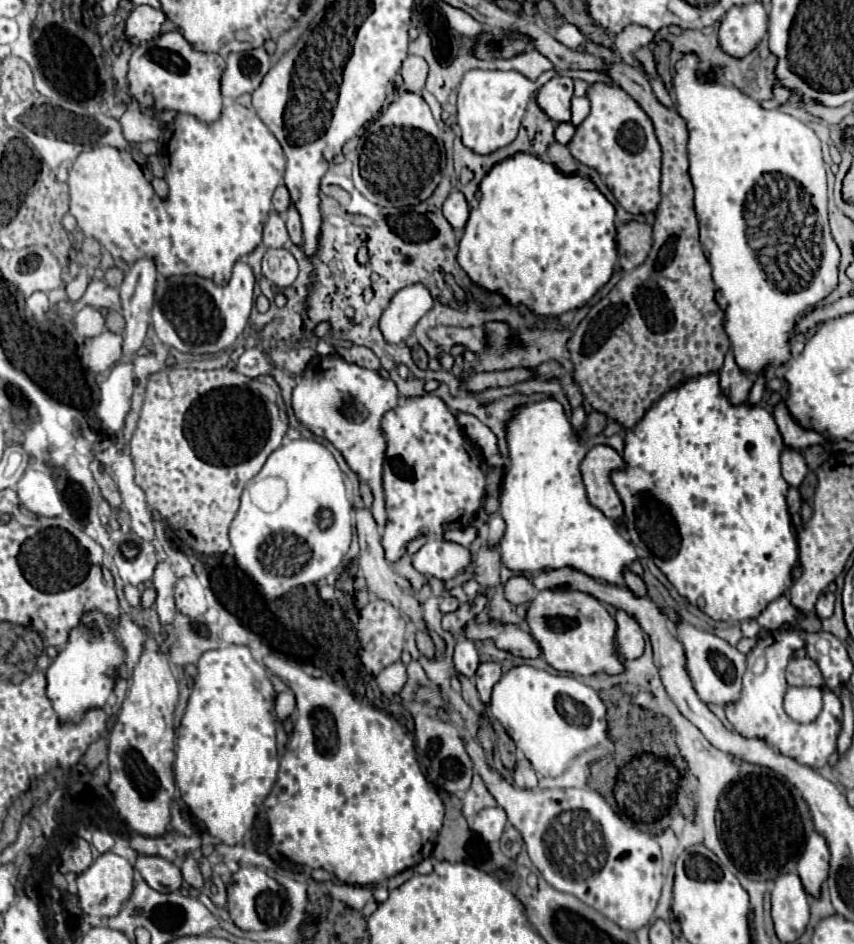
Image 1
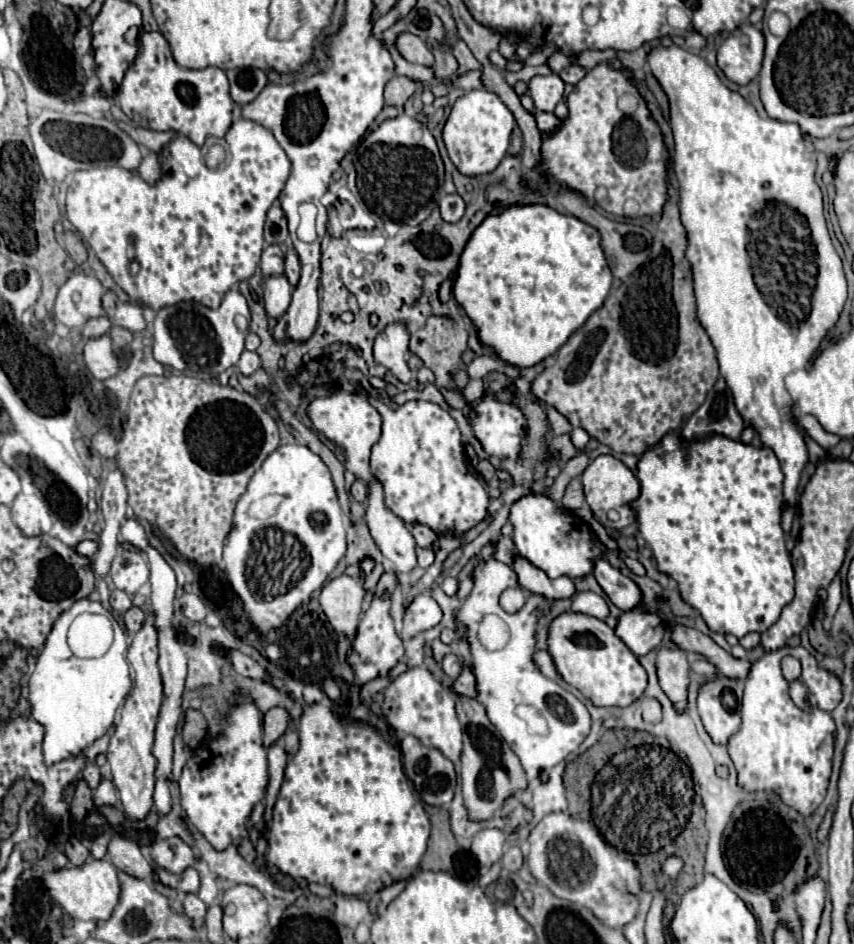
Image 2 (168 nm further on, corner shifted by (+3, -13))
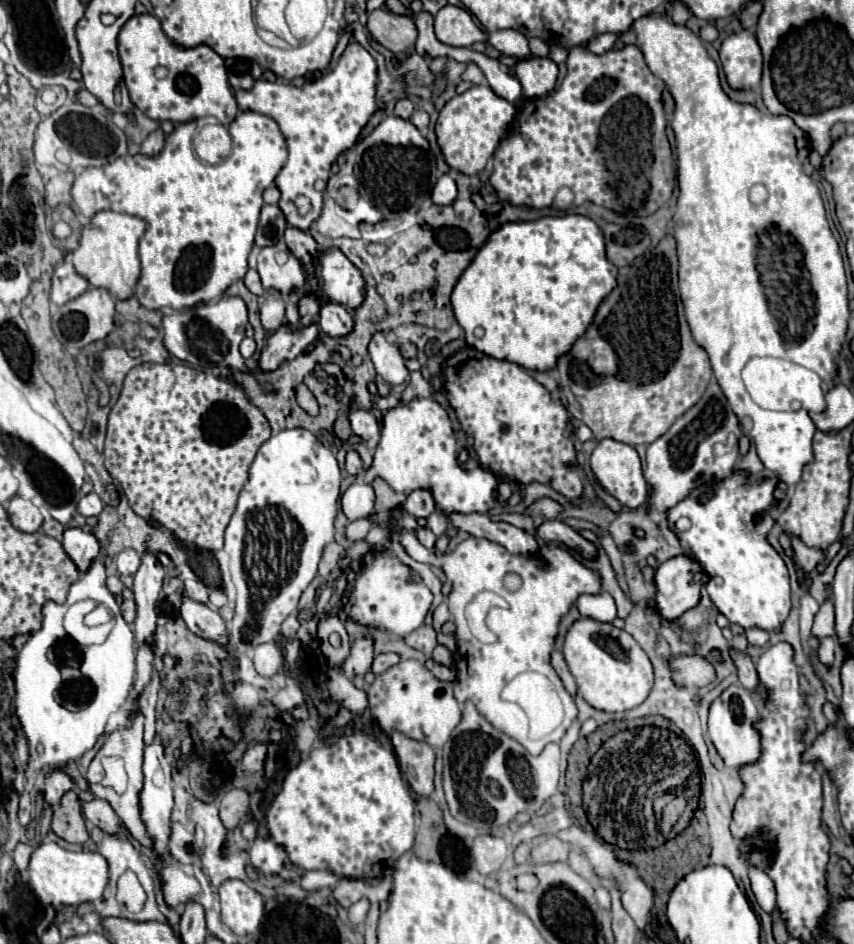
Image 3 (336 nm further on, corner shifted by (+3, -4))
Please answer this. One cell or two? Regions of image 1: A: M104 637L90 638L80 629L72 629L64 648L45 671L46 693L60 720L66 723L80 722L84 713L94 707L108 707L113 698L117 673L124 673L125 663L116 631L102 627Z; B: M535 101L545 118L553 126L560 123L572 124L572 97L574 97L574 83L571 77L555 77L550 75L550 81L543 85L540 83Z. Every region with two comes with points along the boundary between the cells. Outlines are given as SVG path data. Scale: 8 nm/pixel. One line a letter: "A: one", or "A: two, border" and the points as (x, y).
A: one
B: one

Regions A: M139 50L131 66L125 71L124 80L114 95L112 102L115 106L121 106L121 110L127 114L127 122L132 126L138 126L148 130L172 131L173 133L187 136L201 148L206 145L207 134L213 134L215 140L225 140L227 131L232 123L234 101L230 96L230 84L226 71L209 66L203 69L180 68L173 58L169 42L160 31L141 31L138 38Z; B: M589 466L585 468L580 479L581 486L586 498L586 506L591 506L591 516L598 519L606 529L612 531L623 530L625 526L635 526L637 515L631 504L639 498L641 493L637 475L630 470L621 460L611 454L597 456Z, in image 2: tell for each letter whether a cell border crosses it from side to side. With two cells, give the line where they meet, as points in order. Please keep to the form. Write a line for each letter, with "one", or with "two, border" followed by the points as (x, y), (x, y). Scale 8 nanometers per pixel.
A: one
B: one

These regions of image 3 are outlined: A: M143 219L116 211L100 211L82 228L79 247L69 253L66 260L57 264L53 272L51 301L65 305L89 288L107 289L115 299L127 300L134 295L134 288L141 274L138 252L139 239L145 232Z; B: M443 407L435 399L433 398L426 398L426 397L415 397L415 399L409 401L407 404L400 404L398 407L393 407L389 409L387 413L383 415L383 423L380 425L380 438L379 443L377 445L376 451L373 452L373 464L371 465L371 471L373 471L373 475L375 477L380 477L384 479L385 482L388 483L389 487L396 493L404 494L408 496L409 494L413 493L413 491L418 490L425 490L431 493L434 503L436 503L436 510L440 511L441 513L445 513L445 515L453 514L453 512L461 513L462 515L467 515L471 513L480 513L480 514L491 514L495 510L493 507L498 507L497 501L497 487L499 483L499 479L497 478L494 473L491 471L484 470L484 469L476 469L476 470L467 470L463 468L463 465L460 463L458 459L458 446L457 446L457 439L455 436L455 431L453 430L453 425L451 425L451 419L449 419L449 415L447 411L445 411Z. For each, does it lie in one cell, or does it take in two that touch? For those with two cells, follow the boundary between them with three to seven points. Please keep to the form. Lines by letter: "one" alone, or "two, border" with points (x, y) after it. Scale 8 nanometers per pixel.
A: two, border (70, 257), (74, 268), (92, 287)
B: one

